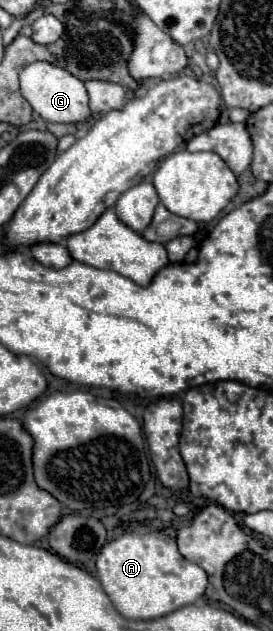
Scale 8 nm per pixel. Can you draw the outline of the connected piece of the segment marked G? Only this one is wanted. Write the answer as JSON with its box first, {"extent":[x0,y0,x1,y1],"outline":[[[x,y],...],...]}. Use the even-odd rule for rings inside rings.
{"extent":[20,62,92,124],"outline":[[[34,62],[28,64],[20,72],[20,92],[32,106],[36,114],[40,114],[46,122],[64,122],[64,124],[80,124],[86,122],[92,112],[88,106],[88,92],[84,88],[84,82],[74,78],[64,68],[52,66],[48,62]]]}

